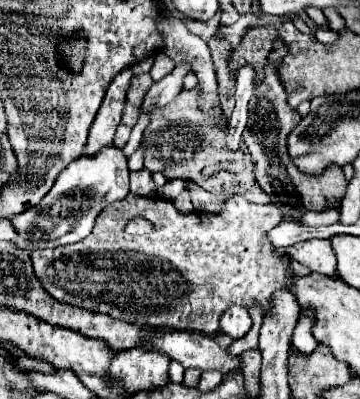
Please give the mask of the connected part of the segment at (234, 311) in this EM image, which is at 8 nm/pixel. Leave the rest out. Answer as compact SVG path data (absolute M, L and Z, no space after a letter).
M228 306L226 312L220 316L220 330L234 340L246 336L250 328L252 328L250 314L242 306Z

